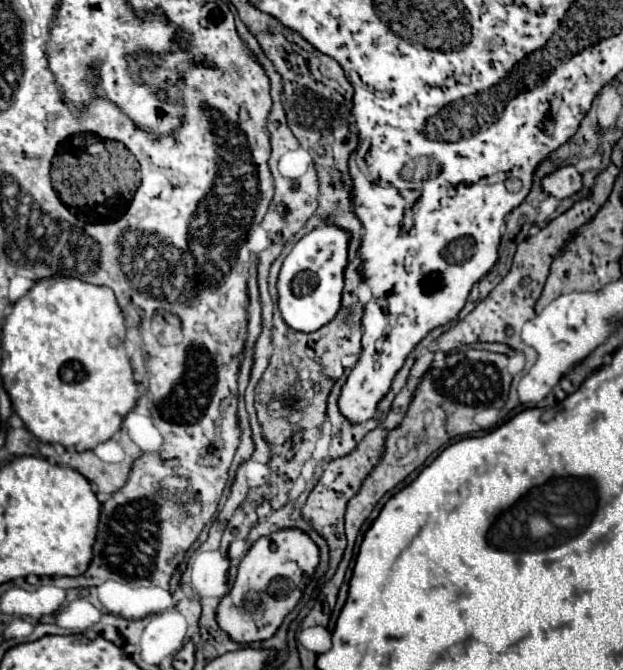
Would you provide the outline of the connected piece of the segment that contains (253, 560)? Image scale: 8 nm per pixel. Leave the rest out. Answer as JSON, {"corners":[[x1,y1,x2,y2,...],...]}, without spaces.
{"corners":[[298,527,280,529,270,537,258,539,240,561,234,587,218,605,216,617,220,627,238,643,270,639,282,625,284,617,298,605,308,579,318,569,318,563,318,545]]}

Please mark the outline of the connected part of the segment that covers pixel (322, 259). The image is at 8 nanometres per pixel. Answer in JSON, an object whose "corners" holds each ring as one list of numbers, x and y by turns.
{"corners":[[320,225,304,235,286,257,278,277,278,293,282,319,292,329,304,333,318,331,336,317,342,303,350,239,352,233,348,229,342,229,338,225]]}

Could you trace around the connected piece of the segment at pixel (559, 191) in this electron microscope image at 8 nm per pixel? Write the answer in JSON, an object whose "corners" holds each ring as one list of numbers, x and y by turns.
{"corners":[[568,165,562,169,556,169,552,175,544,177,542,181,544,191,556,199,566,199,582,189,582,175,576,171,576,167]]}

